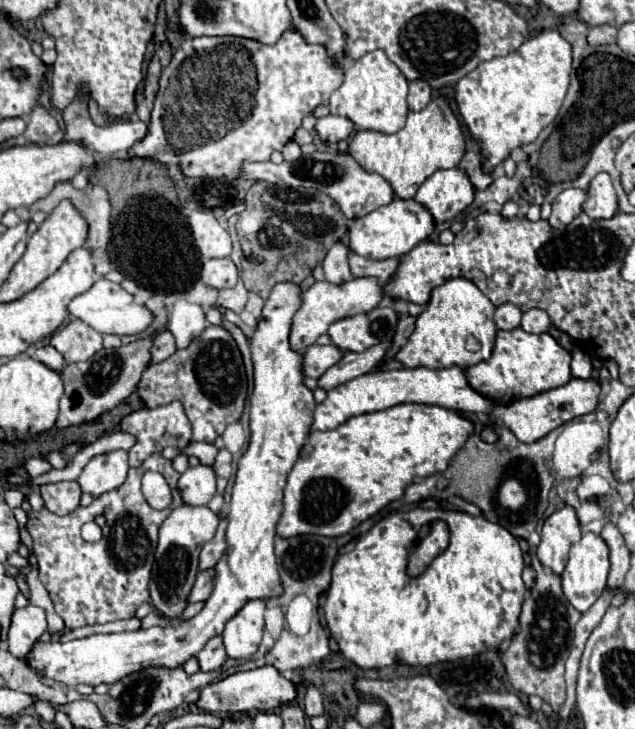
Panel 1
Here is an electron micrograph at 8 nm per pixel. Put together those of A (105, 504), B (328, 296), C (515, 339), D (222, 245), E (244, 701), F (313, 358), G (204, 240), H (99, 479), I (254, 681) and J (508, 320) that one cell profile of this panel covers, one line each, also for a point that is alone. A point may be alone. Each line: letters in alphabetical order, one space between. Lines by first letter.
A
B
C
D G
E I
F
H
J

